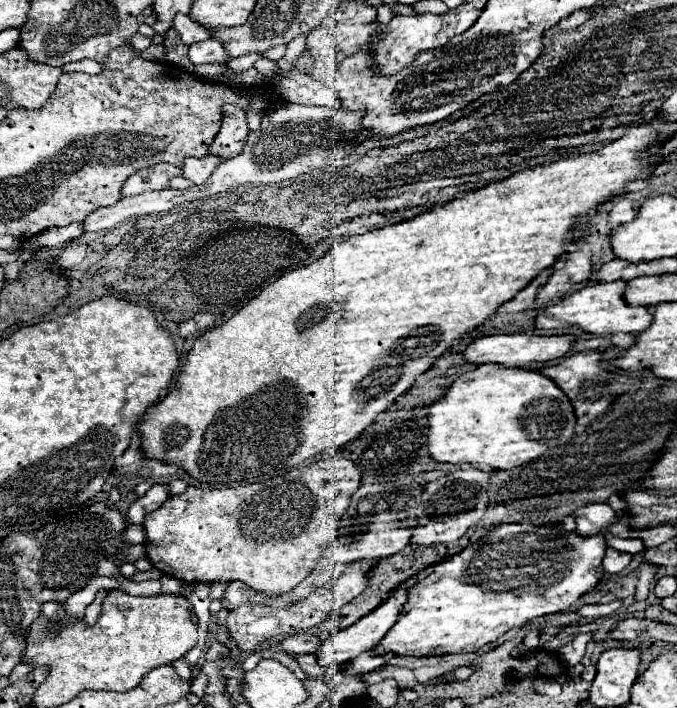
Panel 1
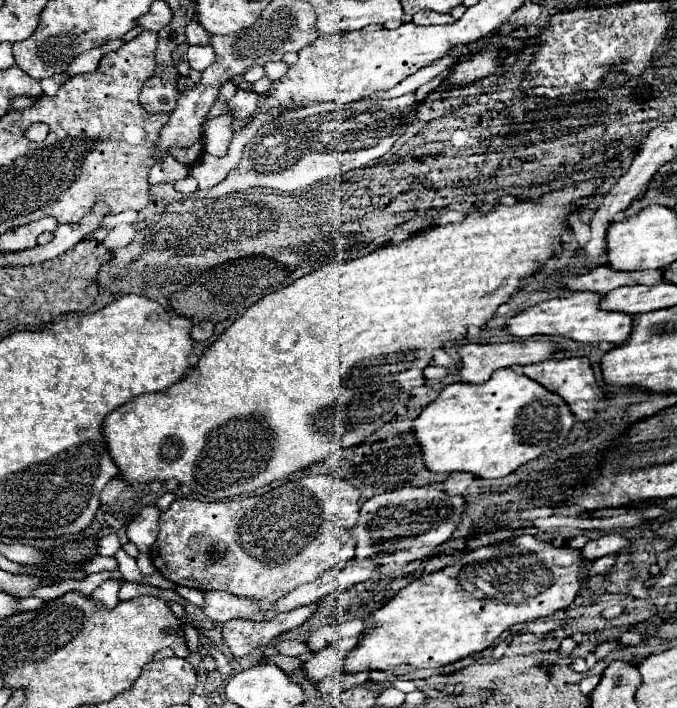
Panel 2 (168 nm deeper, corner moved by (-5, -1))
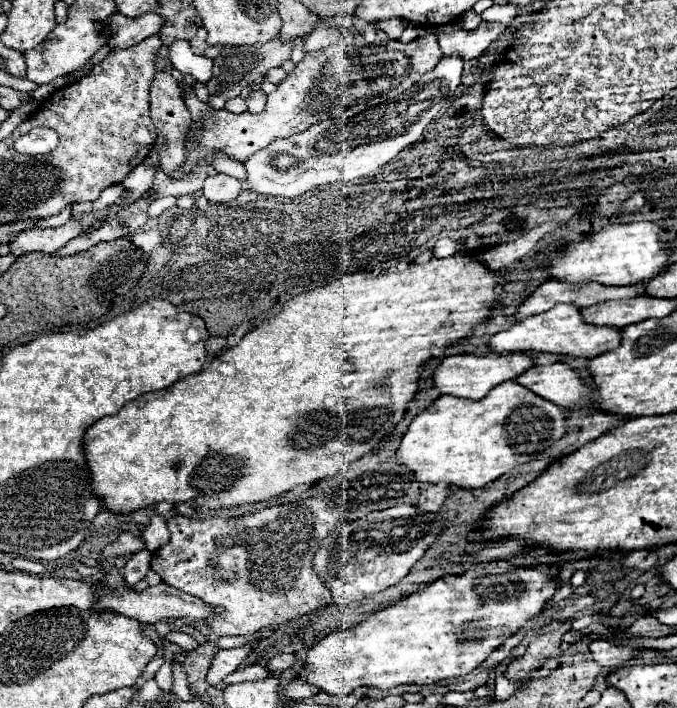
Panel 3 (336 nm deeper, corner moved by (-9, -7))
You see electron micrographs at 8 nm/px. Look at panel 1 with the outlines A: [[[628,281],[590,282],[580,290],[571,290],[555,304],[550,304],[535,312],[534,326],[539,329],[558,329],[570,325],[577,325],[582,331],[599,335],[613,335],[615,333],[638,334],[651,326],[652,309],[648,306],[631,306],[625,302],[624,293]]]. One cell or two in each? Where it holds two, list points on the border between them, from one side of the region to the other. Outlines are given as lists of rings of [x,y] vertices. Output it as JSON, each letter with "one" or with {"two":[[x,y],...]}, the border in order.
{"A":"one"}

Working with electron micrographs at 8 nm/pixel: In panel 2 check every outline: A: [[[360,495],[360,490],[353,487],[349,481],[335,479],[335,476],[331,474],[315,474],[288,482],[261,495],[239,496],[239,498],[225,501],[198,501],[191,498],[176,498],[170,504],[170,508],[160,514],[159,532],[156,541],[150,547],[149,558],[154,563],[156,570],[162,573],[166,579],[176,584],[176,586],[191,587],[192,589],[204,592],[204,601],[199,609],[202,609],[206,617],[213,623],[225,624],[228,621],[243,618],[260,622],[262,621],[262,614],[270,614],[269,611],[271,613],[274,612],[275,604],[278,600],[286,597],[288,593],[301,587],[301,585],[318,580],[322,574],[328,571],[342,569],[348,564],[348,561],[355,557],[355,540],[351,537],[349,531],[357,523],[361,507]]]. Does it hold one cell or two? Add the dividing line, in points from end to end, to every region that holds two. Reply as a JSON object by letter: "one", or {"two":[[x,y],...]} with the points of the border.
{"A":{"two":[[204,592],[215,589],[225,590],[234,595],[253,600],[263,612]]}}

